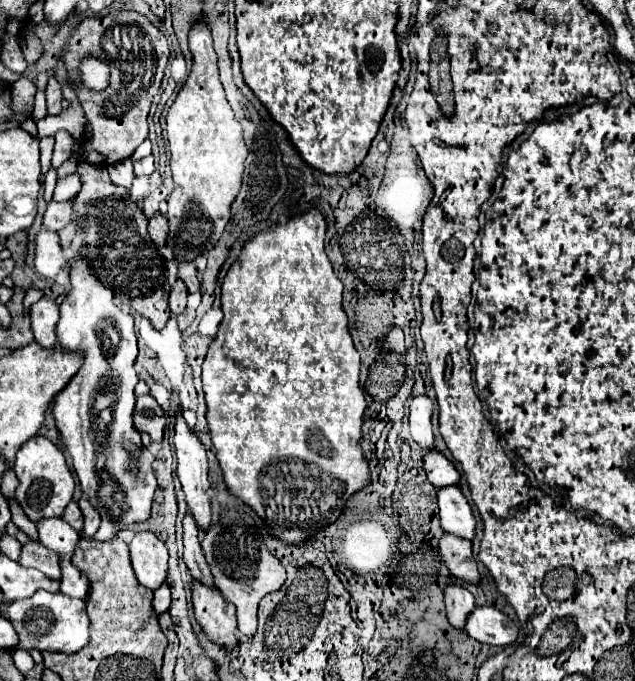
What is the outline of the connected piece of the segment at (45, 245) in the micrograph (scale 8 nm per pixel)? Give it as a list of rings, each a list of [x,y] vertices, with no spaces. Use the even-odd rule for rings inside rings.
[[[40,229],[36,239],[36,261],[34,261],[36,270],[44,277],[54,279],[64,261],[66,259],[62,255],[58,235],[54,231]]]

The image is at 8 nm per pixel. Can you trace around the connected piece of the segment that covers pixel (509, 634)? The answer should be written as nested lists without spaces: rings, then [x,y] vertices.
[[[476,607],[466,619],[466,633],[488,645],[512,645],[518,637],[518,627],[508,615],[494,607]]]

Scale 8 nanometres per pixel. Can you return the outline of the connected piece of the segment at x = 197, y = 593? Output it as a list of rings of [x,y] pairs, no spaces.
[[[198,579],[192,581],[190,589],[194,601],[194,615],[202,629],[214,643],[232,649],[236,645],[236,615],[232,603],[222,597],[220,589],[204,585]]]

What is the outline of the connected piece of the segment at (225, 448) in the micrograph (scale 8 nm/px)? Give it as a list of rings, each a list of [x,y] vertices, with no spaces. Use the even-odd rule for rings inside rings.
[[[310,207],[304,213],[292,215],[286,223],[276,223],[272,227],[262,229],[254,237],[246,239],[240,257],[232,263],[228,269],[224,283],[222,283],[222,311],[224,319],[220,323],[216,339],[208,347],[206,361],[202,365],[202,385],[208,405],[208,427],[212,435],[212,443],[216,447],[216,457],[220,461],[220,467],[224,471],[224,481],[232,495],[240,497],[244,503],[248,503],[268,525],[268,531],[276,535],[278,539],[284,539],[288,543],[300,543],[306,537],[314,535],[316,531],[324,529],[324,525],[330,525],[336,521],[336,517],[342,513],[342,507],[346,499],[360,491],[368,481],[368,465],[362,457],[362,449],[358,445],[362,437],[362,417],[366,409],[366,397],[360,387],[360,355],[352,345],[352,337],[348,333],[348,319],[342,309],[342,281],[334,275],[334,269],[324,253],[324,235],[326,235],[326,221],[318,207]]]

